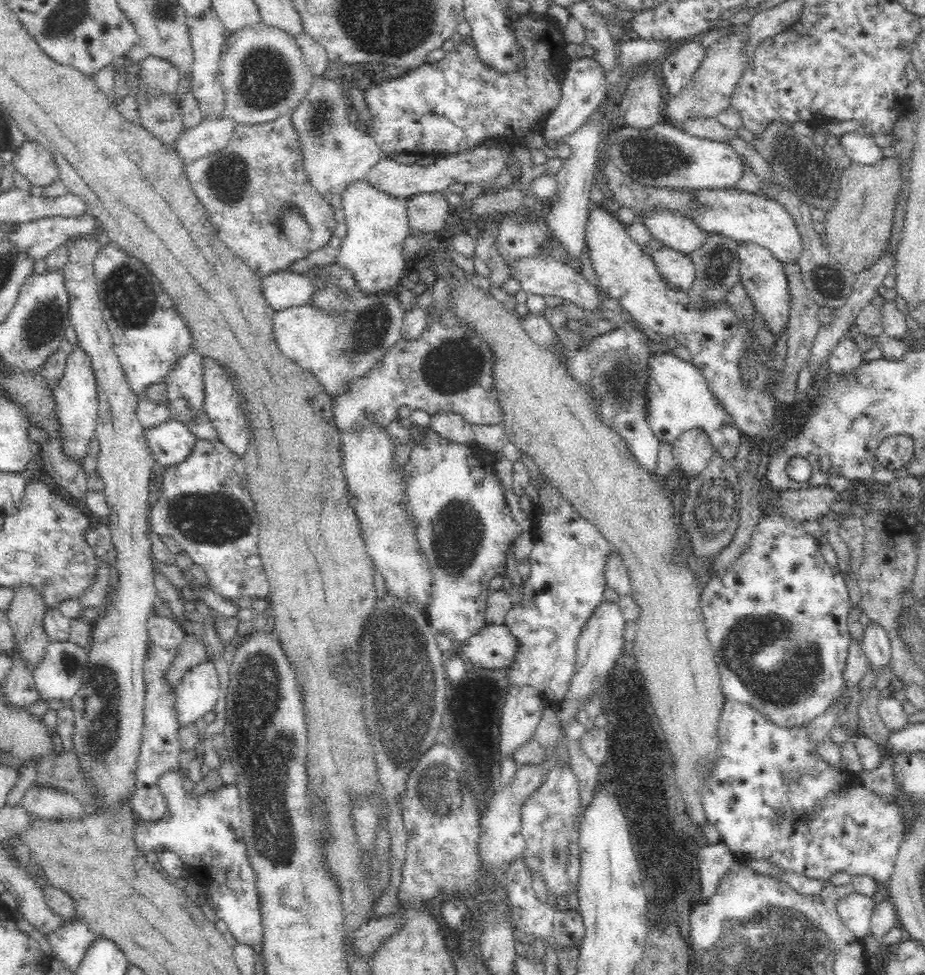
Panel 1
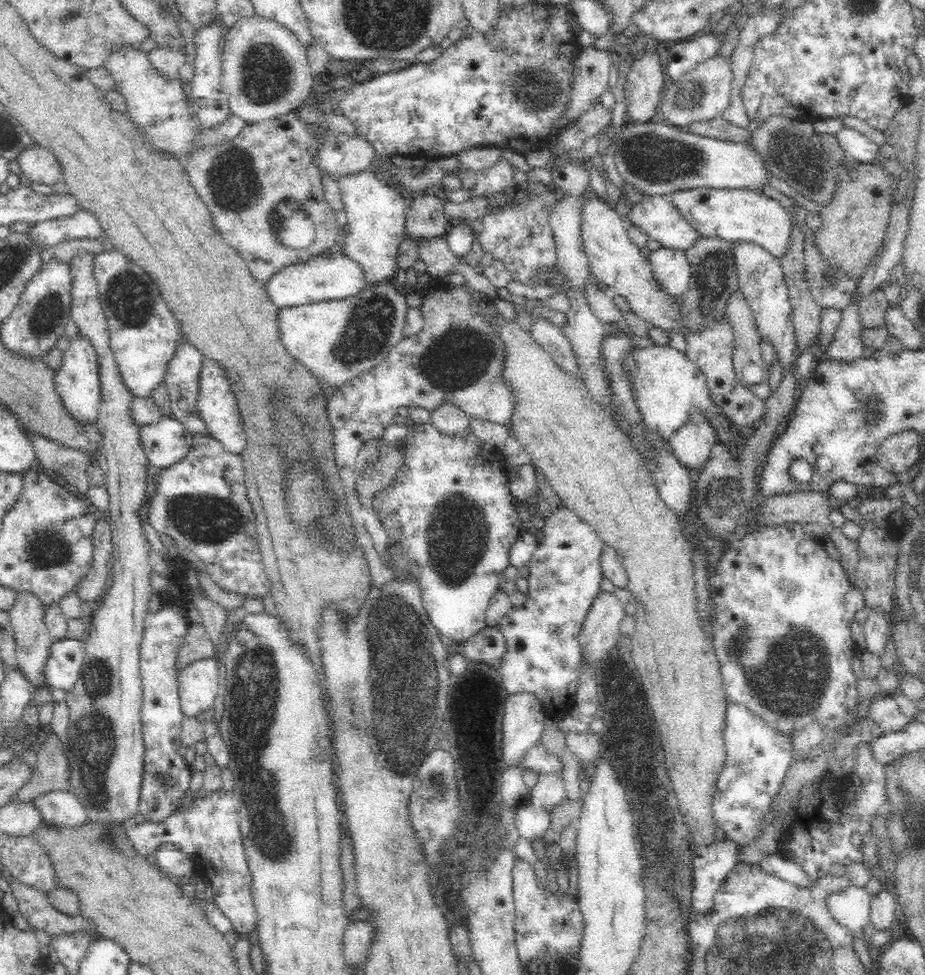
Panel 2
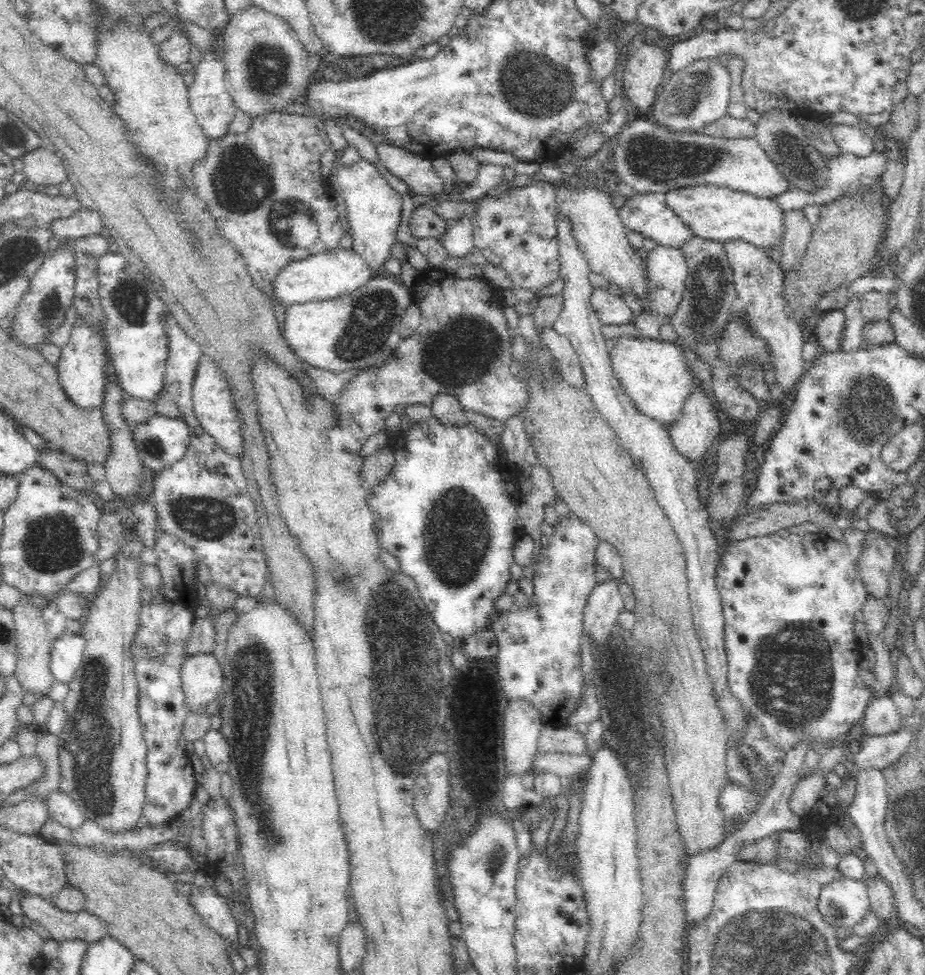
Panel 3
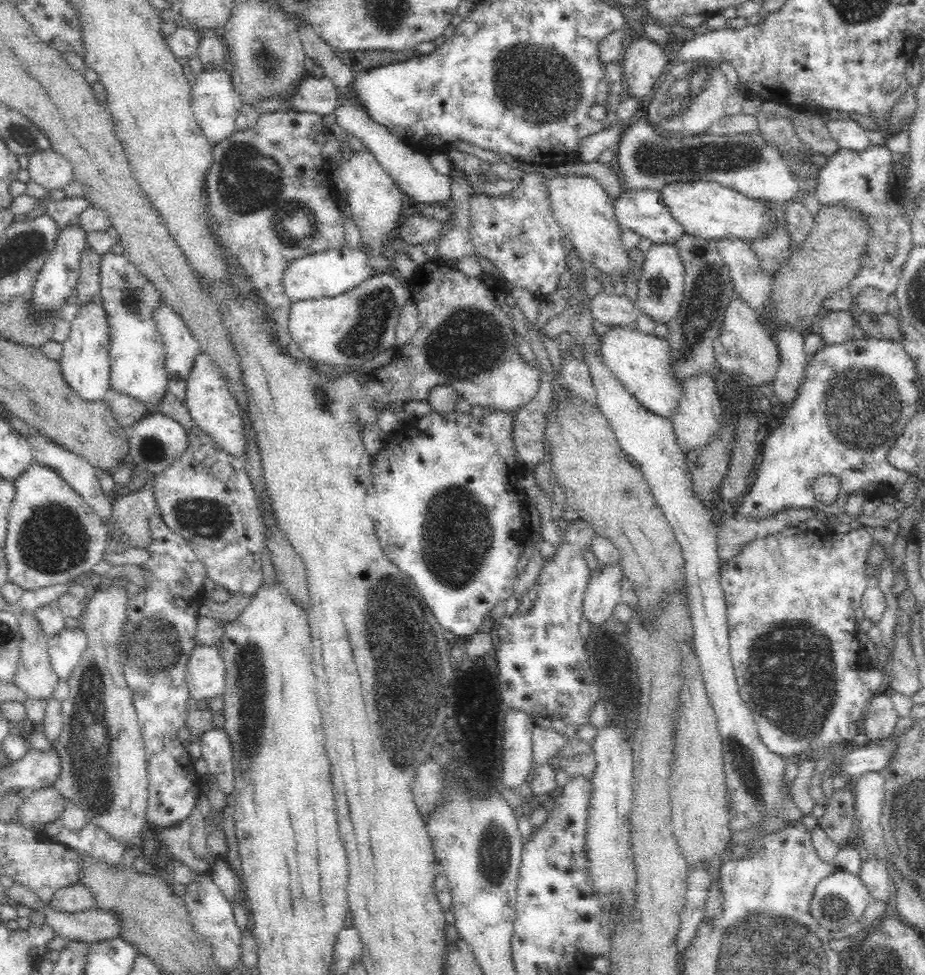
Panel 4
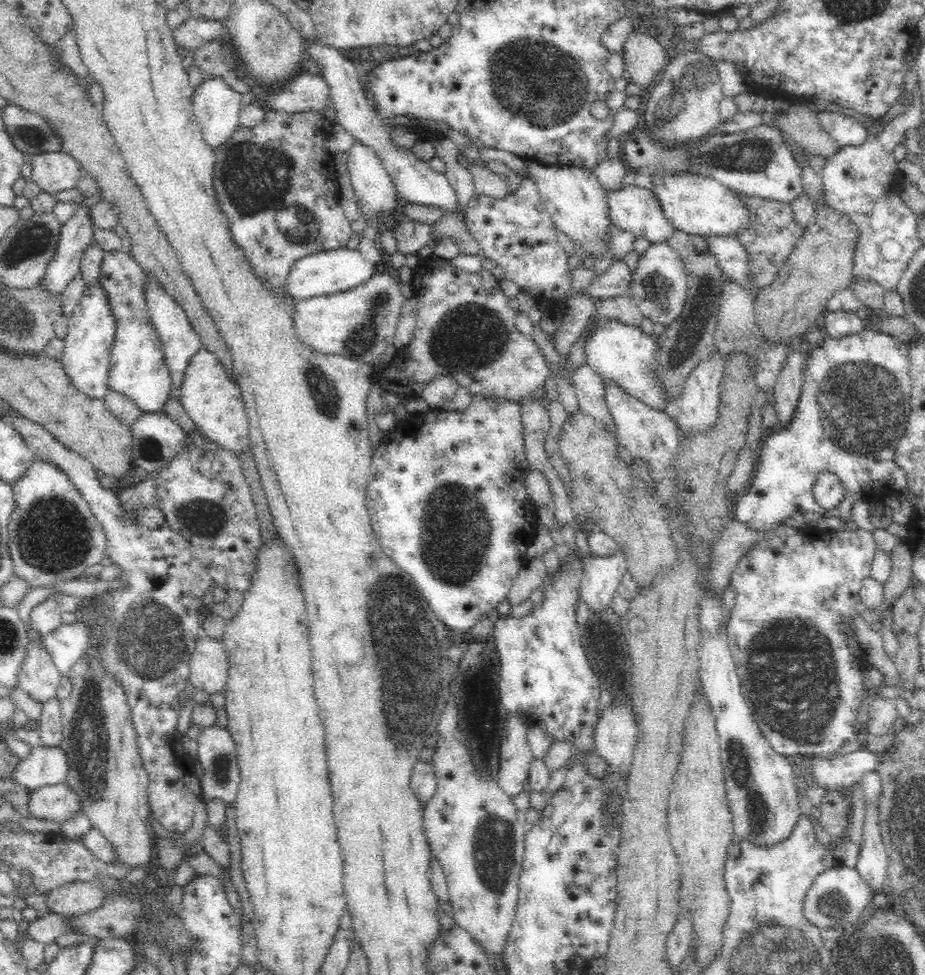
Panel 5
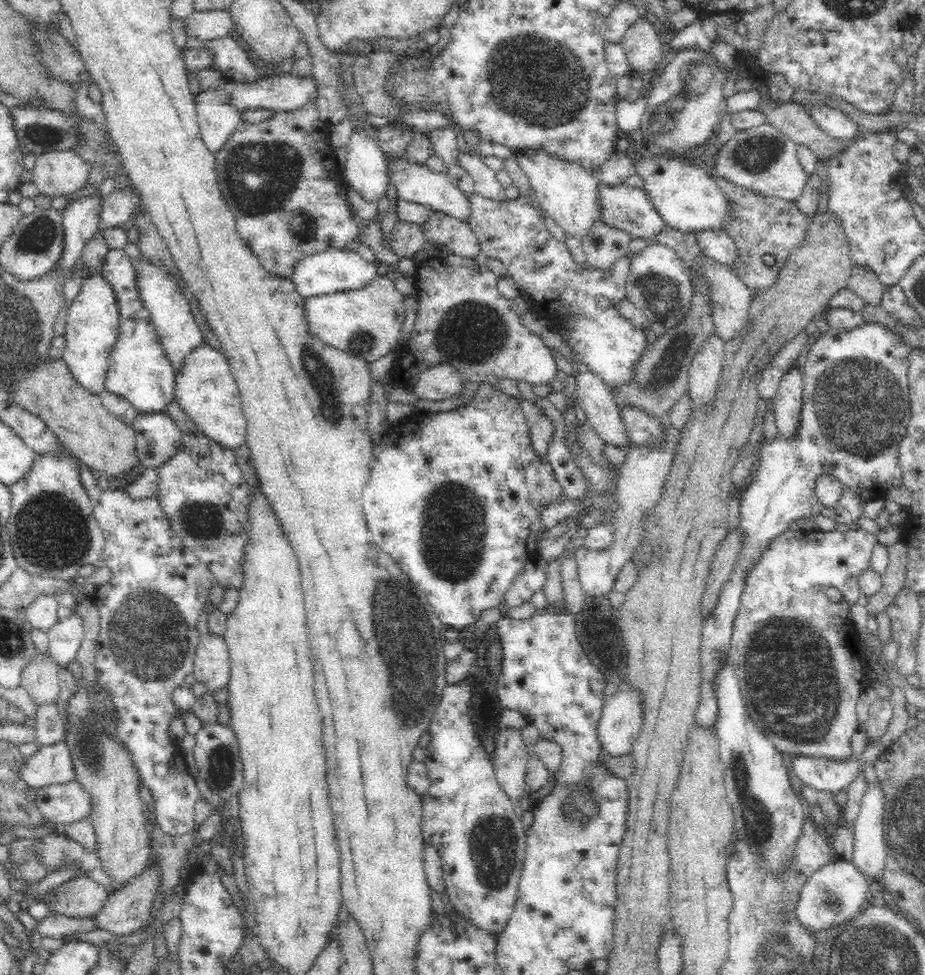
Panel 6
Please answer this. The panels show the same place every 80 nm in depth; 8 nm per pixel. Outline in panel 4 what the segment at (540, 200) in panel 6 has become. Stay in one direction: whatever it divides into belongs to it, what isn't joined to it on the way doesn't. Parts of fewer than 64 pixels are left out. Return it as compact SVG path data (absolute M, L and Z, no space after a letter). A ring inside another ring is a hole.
M539 174L543 178L551 213L562 234L572 242L578 256L604 274L624 273L629 277L632 261L628 251L621 247L620 226L614 216L611 196L602 188L601 183L588 174Z

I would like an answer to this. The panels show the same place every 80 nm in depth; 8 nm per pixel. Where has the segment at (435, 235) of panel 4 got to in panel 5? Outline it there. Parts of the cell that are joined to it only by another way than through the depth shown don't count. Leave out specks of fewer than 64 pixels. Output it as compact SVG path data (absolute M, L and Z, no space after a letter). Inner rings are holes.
M409 218L394 224L393 235L396 238L397 252L405 257L415 256L427 244L434 244L429 224L414 222Z

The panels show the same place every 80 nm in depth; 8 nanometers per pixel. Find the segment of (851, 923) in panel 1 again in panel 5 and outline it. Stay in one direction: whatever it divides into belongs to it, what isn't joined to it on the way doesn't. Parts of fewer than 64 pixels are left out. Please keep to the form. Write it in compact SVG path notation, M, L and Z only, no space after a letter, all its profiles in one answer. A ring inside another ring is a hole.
M837 863L826 868L814 878L812 886L806 890L802 902L802 917L821 930L842 929L844 925L859 923L867 913L873 897L871 887L860 877L858 870Z

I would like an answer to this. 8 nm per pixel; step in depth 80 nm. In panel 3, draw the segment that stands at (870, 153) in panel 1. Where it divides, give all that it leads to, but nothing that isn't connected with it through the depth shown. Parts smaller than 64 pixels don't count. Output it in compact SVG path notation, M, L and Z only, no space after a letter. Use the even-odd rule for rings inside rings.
M830 124L829 131L832 133L842 153L850 152L854 155L867 155L877 146L862 128L850 126L850 124Z

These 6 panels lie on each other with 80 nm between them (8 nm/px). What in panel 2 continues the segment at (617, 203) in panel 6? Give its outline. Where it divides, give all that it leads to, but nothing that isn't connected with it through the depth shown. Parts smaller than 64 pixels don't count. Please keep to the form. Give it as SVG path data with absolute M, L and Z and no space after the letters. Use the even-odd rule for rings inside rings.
M644 195L635 203L631 203L627 212L628 225L637 226L649 238L655 238L662 247L686 250L699 236L699 234L682 218L682 215L672 206L669 195Z

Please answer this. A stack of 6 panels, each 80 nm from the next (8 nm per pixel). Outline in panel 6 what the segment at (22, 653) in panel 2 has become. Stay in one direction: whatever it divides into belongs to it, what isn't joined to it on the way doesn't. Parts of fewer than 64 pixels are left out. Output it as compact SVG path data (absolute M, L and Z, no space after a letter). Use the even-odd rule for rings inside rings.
M36 653L22 670L20 685L37 706L55 704L60 692L58 667L48 653Z

